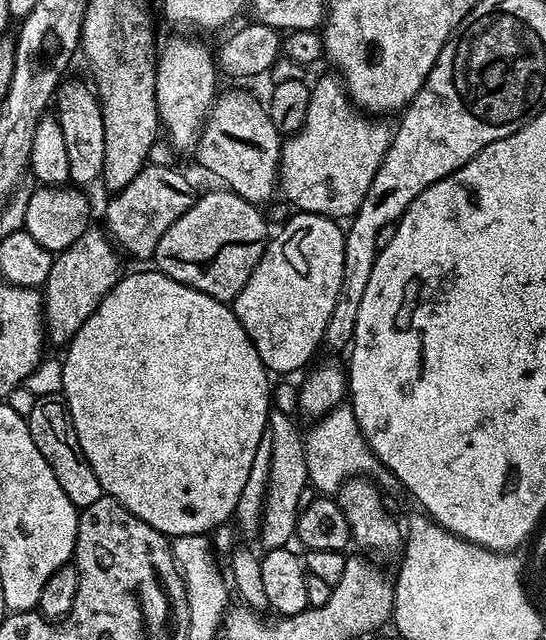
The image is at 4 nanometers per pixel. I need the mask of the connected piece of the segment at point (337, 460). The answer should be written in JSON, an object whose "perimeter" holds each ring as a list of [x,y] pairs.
{"perimeter":[[[344,402],[328,414],[317,419],[310,432],[305,435],[305,454],[309,474],[309,485],[321,495],[335,495],[340,486],[349,479],[357,476],[371,475],[377,461],[368,441],[358,428],[357,417],[351,403]]]}

